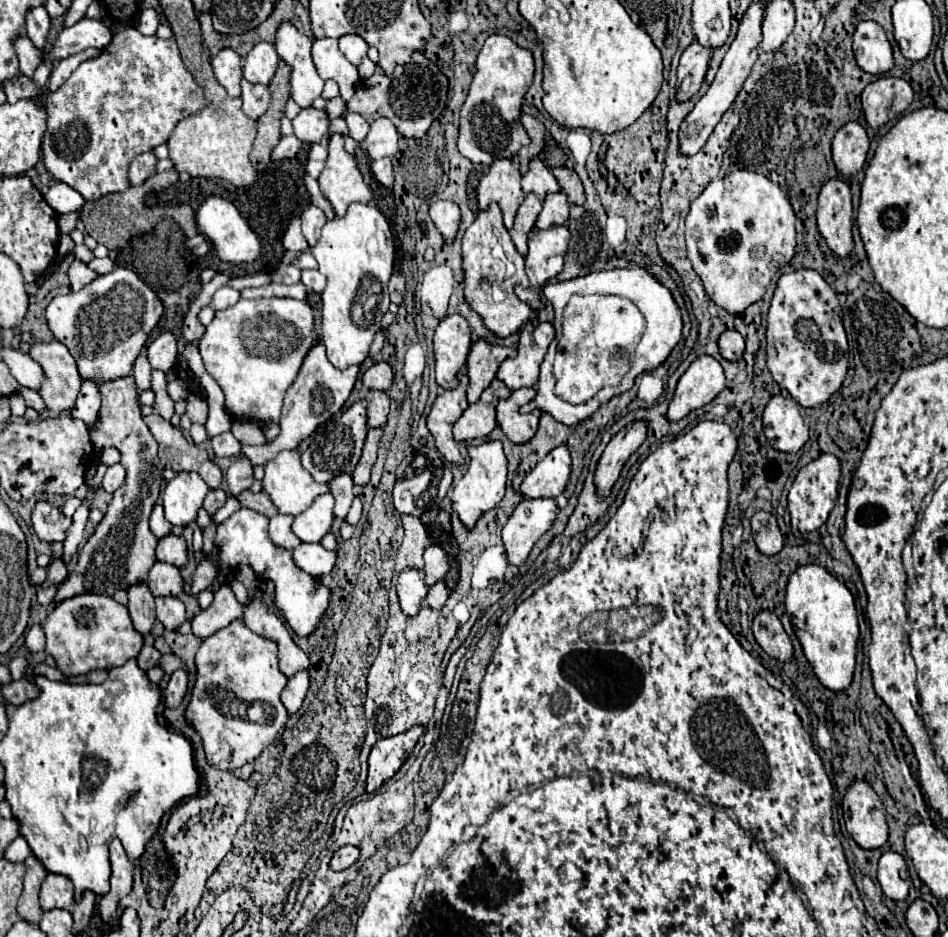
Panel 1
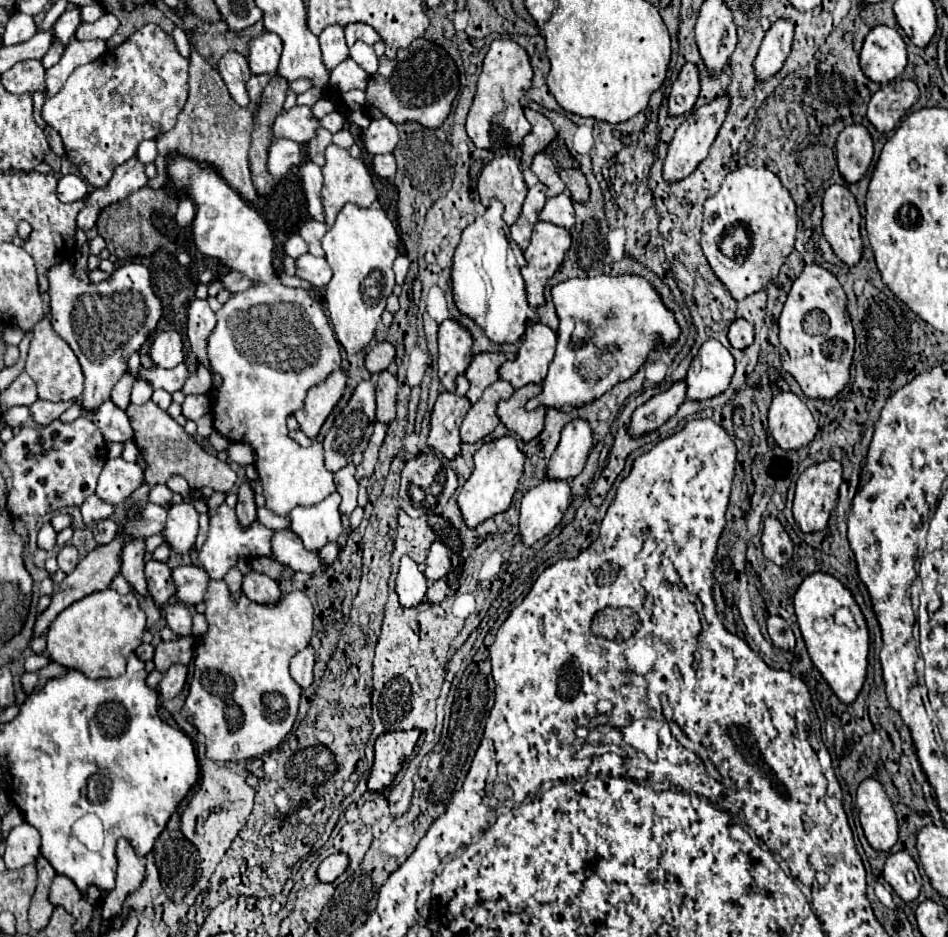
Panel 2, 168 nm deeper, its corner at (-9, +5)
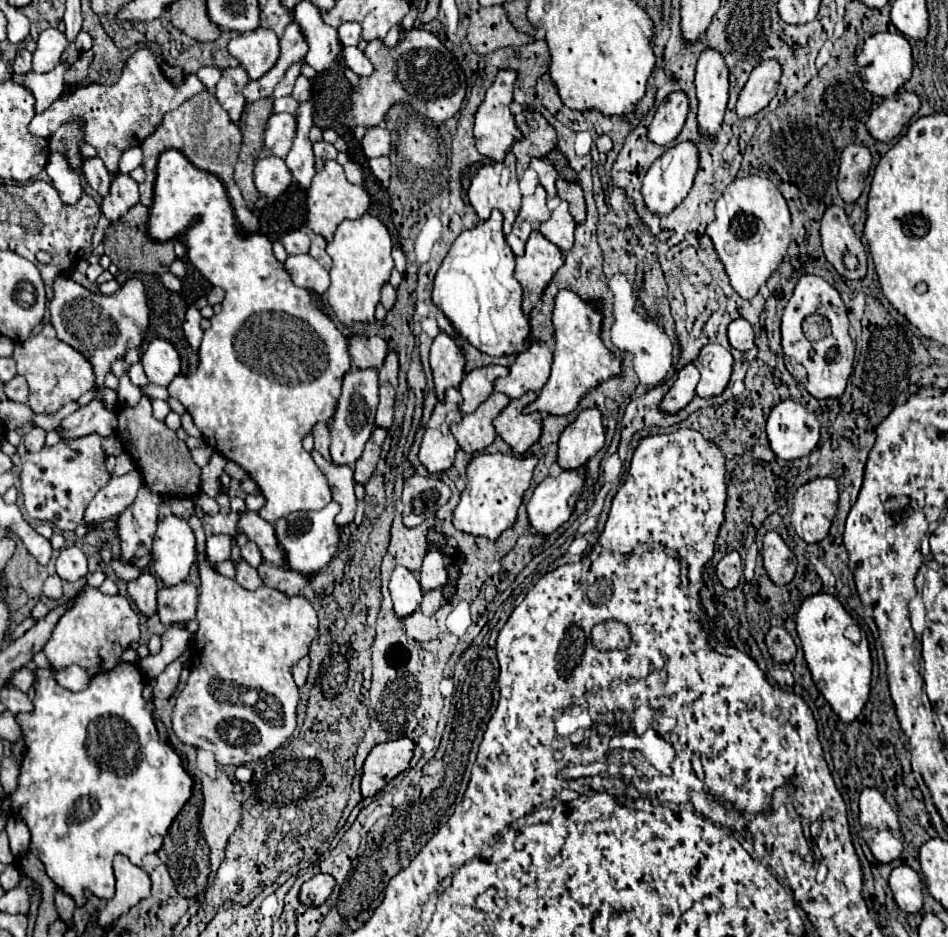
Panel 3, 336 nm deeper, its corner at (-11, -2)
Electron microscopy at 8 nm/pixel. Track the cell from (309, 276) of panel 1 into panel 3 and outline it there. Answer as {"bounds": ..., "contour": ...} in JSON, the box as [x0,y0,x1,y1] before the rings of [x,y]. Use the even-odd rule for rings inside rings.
{"bounds":[284,255,330,295],"contour":[[[292,255],[286,259],[284,267],[298,287],[316,291],[320,295],[330,287],[328,271],[310,255]]]}

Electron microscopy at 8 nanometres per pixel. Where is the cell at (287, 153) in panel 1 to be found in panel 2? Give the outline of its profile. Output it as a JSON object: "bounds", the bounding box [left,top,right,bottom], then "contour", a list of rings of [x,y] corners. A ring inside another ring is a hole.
{"bounds":[268,140,302,178],"contour":[[[274,140],[268,150],[268,172],[274,178],[282,178],[294,164],[302,160],[302,146],[292,140]]]}

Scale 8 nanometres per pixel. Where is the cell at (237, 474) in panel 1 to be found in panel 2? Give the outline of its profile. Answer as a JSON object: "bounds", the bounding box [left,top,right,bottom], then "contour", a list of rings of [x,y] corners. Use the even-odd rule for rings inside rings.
{"bounds":[236,480,256,528],"contour":[[[246,480],[238,490],[238,504],[236,504],[236,516],[242,528],[250,528],[250,524],[256,522],[256,506],[254,506],[254,492],[250,488],[250,482]]]}

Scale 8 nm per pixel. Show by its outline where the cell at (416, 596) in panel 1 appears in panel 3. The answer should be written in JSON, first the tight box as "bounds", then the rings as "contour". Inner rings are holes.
{"bounds":[390,567,422,617],"contour":[[[396,567],[390,577],[390,595],[394,601],[394,613],[398,617],[412,615],[422,603],[422,587],[418,575],[406,567]]]}

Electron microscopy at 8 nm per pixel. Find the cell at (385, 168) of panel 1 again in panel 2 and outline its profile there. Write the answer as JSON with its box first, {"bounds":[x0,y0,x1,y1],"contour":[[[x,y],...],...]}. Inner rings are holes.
{"bounds":[372,154,396,178],"contour":[[[382,154],[382,156],[374,156],[372,160],[376,174],[382,178],[392,178],[396,174],[396,160],[392,154]]]}

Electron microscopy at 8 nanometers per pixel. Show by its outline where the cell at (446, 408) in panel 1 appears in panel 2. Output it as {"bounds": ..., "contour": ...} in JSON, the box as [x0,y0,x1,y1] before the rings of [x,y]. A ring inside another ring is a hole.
{"bounds":[428,392,470,460],"contour":[[[442,392],[432,408],[428,446],[446,460],[454,460],[460,454],[460,422],[466,416],[470,402],[464,396]]]}

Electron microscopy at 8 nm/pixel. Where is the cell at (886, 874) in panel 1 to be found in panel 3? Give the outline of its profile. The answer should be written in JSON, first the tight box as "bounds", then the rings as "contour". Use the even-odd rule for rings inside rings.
{"bounds":[890,865,922,913],"contour":[[[898,865],[890,873],[890,889],[896,905],[906,913],[918,913],[922,909],[922,881],[918,873],[908,865]]]}

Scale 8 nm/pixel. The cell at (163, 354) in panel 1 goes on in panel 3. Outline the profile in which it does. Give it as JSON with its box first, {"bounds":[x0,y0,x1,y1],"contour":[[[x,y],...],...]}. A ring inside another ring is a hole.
{"bounds":[142,339,180,385],"contour":[[[152,339],[142,355],[144,373],[152,385],[168,385],[180,373],[180,355],[166,339]]]}

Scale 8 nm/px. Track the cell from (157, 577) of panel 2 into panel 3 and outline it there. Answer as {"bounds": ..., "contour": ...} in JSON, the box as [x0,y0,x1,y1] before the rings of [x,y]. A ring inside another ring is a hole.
{"bounds":[128,573,158,617],"contour":[[[142,573],[128,583],[128,593],[138,605],[140,613],[152,617],[158,611],[158,579],[152,573]]]}

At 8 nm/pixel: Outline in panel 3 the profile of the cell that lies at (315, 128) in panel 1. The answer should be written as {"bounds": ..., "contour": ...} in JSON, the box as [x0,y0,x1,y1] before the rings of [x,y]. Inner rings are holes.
{"bounds":[266,113,296,157],"contour":[[[274,113],[266,125],[266,147],[278,155],[286,157],[292,149],[292,141],[296,137],[296,117],[290,113]]]}

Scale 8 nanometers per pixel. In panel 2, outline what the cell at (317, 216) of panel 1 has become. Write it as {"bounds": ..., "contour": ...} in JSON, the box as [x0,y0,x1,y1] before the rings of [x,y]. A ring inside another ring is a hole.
{"bounds":[300,160,324,222],"contour":[[[312,160],[304,162],[300,166],[300,180],[304,186],[304,194],[308,200],[308,212],[312,214],[312,218],[324,222],[324,210],[322,210],[322,172],[320,166],[314,164]]]}

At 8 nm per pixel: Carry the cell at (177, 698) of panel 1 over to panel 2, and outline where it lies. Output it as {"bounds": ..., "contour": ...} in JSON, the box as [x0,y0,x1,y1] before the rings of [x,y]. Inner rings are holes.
{"bounds":[158,664,186,698],"contour":[[[172,664],[166,672],[164,678],[158,684],[160,696],[162,698],[174,698],[186,684],[186,666],[182,664]]]}

